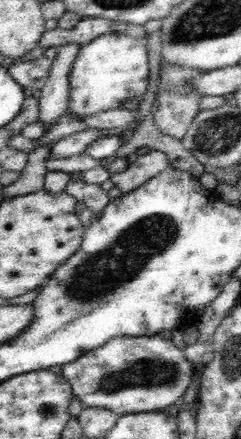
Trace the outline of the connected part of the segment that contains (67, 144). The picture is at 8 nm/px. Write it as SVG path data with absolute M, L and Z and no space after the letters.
M136 117L137 120L124 131L116 128L89 129L72 134L71 136L66 136L65 138L58 140L58 142L50 148L49 153L47 154L47 160L50 160L50 158L70 158L70 156L80 155L85 151L86 146L90 146L90 144L92 144L94 140L98 140L98 138L106 138L115 135L123 140L125 139L125 136L127 136L128 140L131 140L135 129L138 128L143 120L142 117Z

